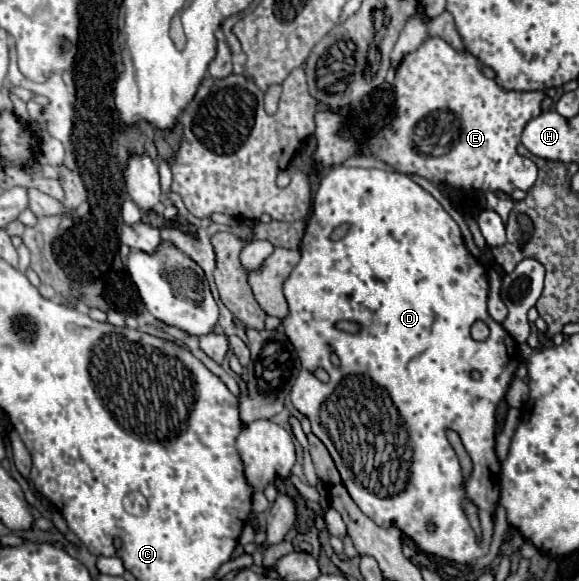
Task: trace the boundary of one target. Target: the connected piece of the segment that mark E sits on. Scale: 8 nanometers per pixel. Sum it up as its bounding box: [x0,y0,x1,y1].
[312,37,546,195]

